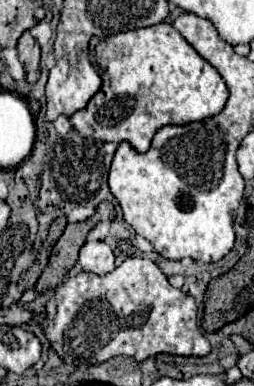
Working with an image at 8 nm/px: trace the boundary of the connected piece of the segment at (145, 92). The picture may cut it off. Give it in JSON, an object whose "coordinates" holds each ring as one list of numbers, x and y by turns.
{"coordinates":[[162,22,148,28,128,30,100,41,94,36,89,49,94,51,91,63,96,64,94,67,104,84,84,110,70,116,70,124,80,136,116,144,128,140,134,150,146,152,158,128,204,120,216,116,224,108,228,88,222,76,172,24]]}

